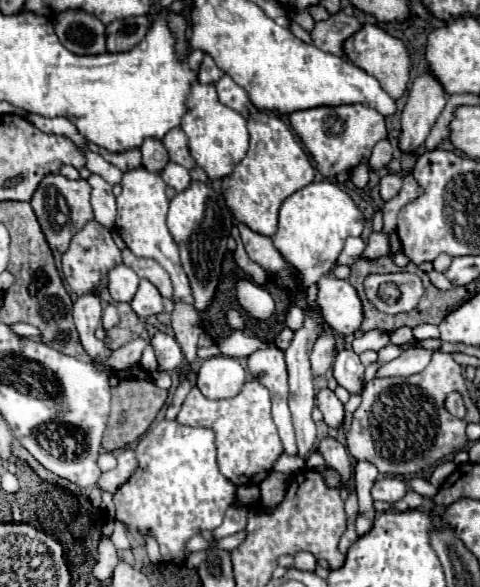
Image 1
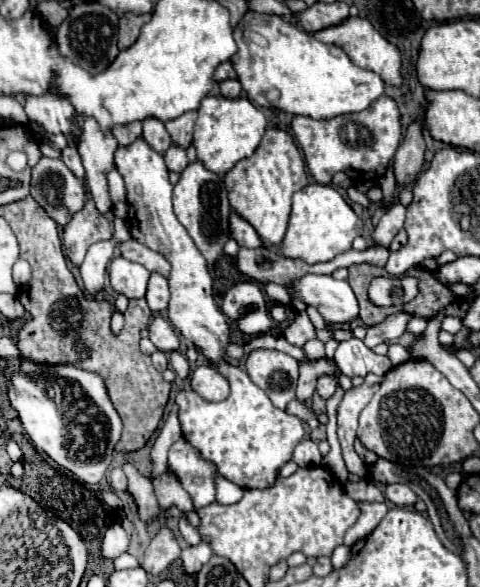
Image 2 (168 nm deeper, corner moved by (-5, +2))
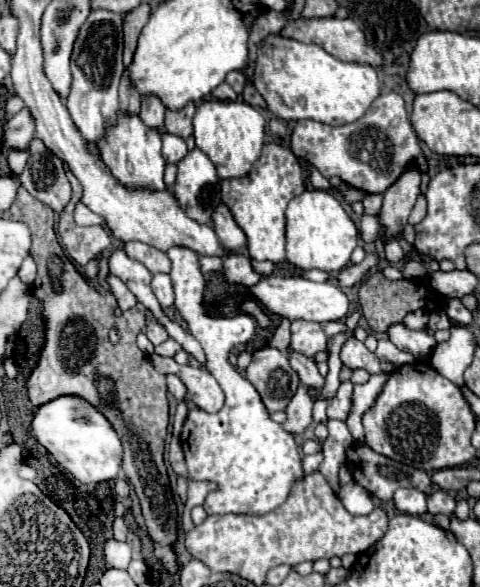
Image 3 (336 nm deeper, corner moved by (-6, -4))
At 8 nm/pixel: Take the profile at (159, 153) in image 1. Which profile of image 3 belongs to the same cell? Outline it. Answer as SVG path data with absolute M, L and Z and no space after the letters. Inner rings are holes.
M142 95L142 109L140 109L140 119L144 119L144 123L148 123L148 127L156 127L160 129L164 123L164 111L166 107L162 105L162 101L154 95Z

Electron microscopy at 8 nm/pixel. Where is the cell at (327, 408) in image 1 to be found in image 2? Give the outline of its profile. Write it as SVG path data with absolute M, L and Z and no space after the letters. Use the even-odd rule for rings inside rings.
M333 375L333 377L321 377L321 379L319 379L317 393L319 393L323 399L333 397L335 389L337 389L337 377L335 377L335 375Z

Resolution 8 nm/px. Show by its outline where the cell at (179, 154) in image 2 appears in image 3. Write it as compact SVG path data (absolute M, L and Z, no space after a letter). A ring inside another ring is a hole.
M172 133L162 135L162 155L168 163L178 163L186 153L188 153L188 149L186 149L186 141L182 137L172 135Z

